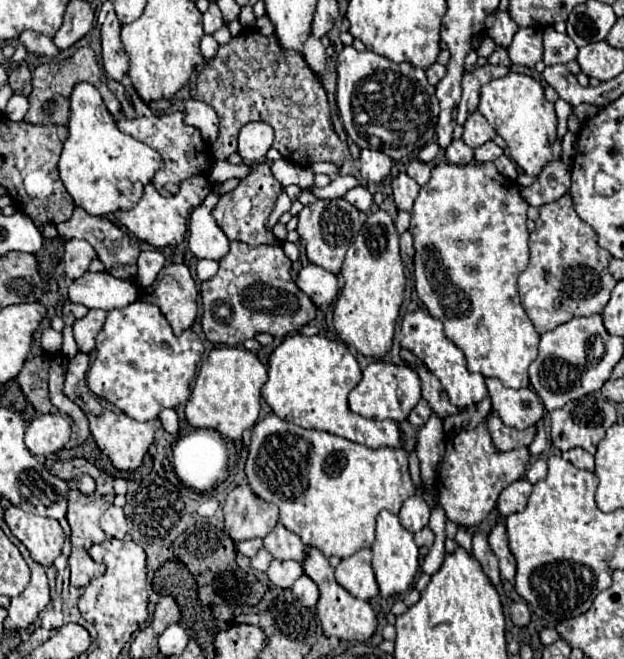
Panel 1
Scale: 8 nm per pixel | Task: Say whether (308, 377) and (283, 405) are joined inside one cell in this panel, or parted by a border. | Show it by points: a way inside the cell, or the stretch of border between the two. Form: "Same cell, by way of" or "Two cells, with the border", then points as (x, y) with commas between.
Same cell, by way of (297, 389)

